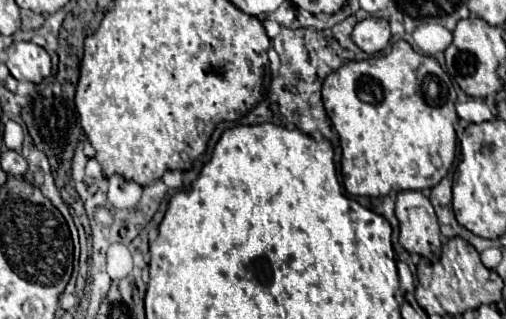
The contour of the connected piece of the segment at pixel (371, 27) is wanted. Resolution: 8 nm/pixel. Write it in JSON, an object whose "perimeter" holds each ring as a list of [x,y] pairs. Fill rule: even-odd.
{"perimeter":[[[368,17],[364,21],[360,21],[354,27],[352,39],[354,43],[366,51],[366,53],[380,53],[388,47],[392,33],[390,33],[390,25],[386,19],[376,19],[376,17]]]}

